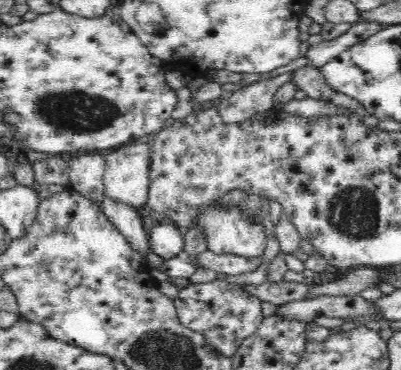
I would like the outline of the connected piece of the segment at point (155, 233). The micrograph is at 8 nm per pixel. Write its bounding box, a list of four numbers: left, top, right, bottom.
[148,222,184,259]

